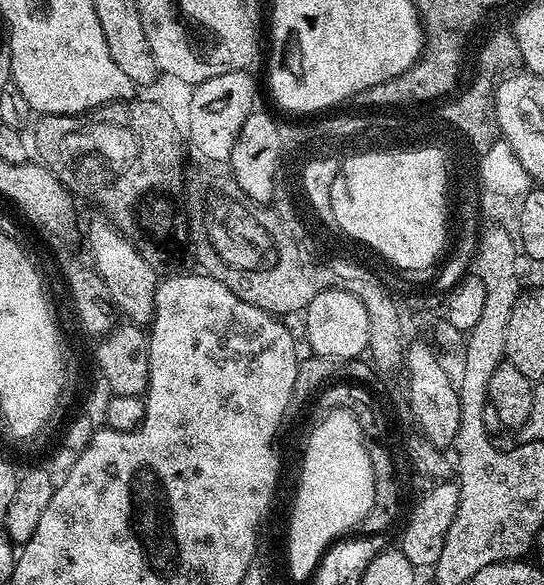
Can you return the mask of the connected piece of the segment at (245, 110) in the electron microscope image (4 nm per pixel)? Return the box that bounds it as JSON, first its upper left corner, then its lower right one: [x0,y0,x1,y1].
[186,71,255,162]

